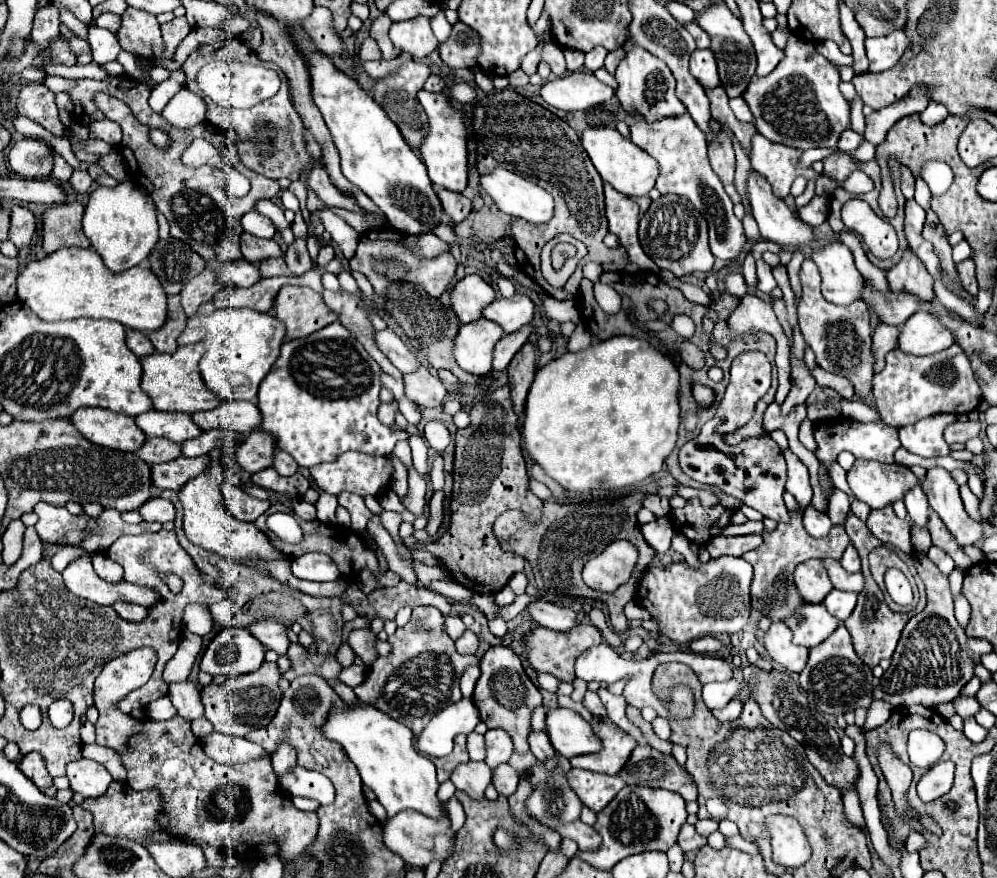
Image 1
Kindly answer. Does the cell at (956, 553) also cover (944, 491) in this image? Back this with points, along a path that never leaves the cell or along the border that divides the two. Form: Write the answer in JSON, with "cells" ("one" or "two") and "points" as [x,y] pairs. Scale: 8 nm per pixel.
{"cells":"two","points":[[930,508],[938,514],[942,523],[949,529],[952,537],[961,546]]}

